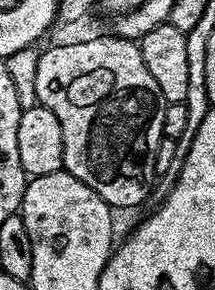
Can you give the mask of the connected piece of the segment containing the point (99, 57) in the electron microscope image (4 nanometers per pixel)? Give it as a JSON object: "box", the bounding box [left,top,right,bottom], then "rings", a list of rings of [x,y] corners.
{"box":[36,33,166,209],"rings":[[[109,33],[101,39],[84,39],[81,43],[60,43],[49,51],[39,52],[36,97],[41,107],[48,107],[62,125],[64,146],[63,170],[78,177],[98,197],[102,197],[113,209],[136,207],[149,198],[153,176],[156,175],[154,161],[158,145],[165,139],[162,117],[166,106],[162,89],[154,81],[146,61],[142,61],[139,42],[119,38]]]}

